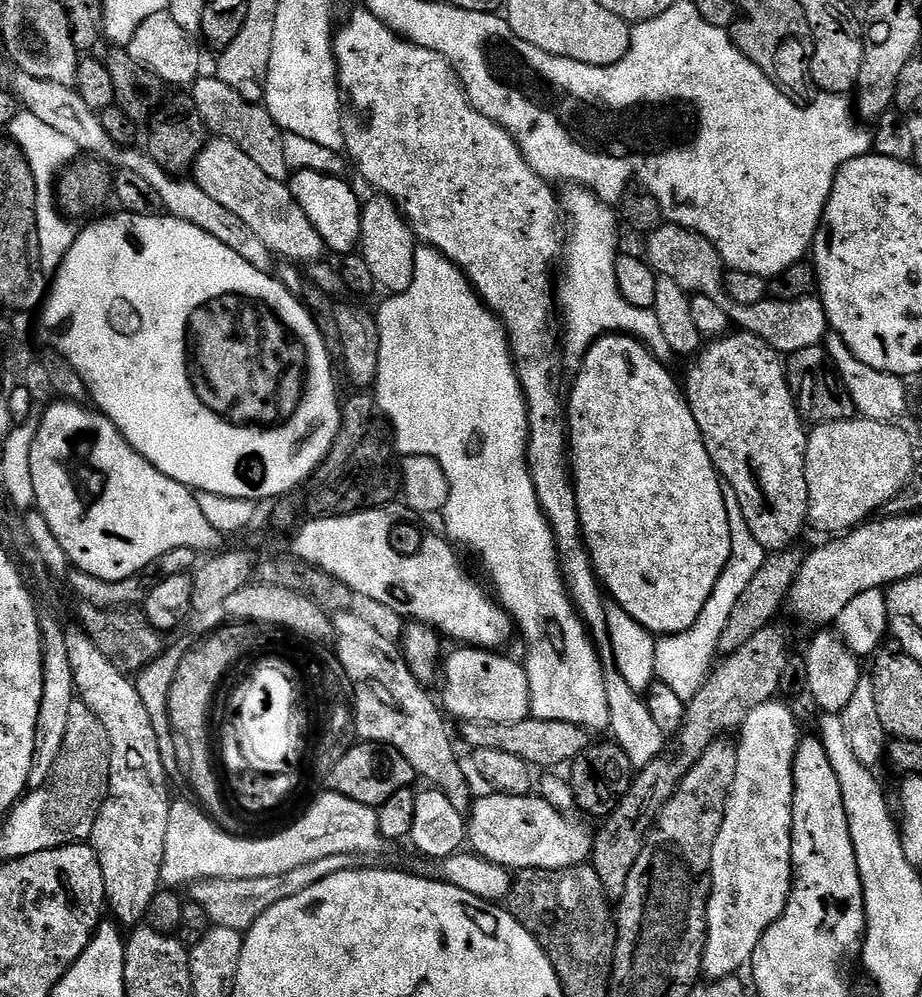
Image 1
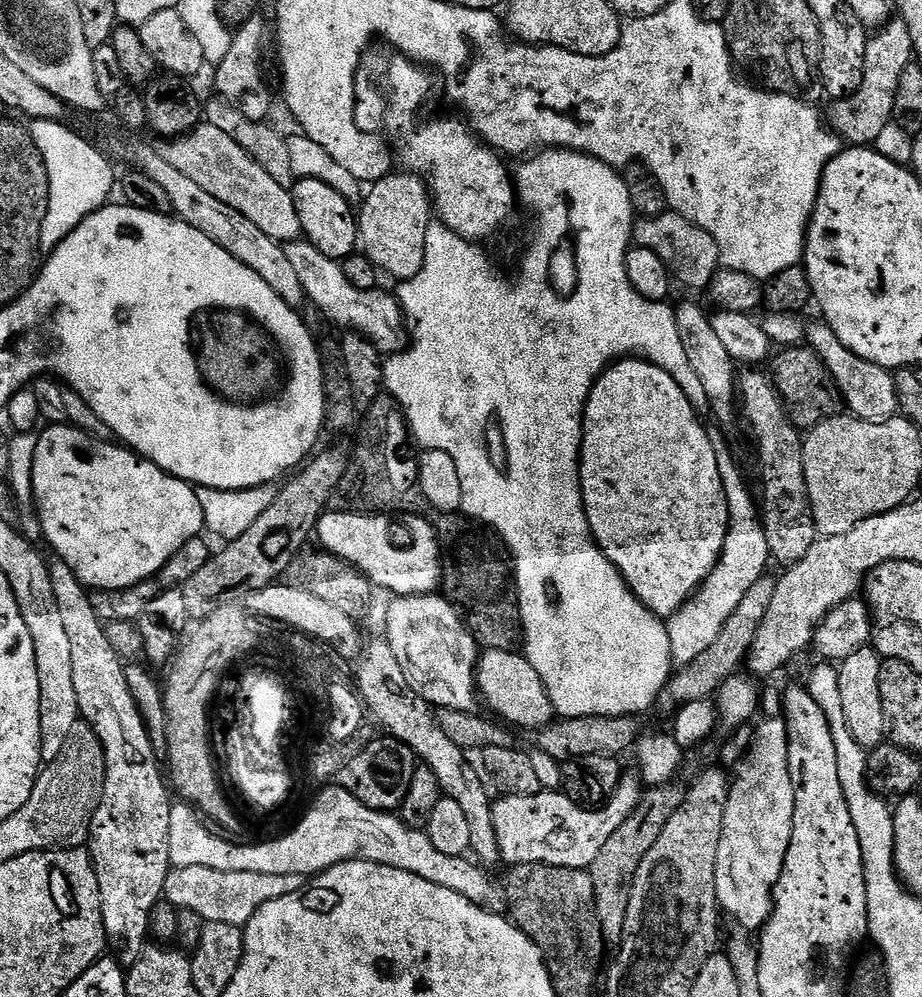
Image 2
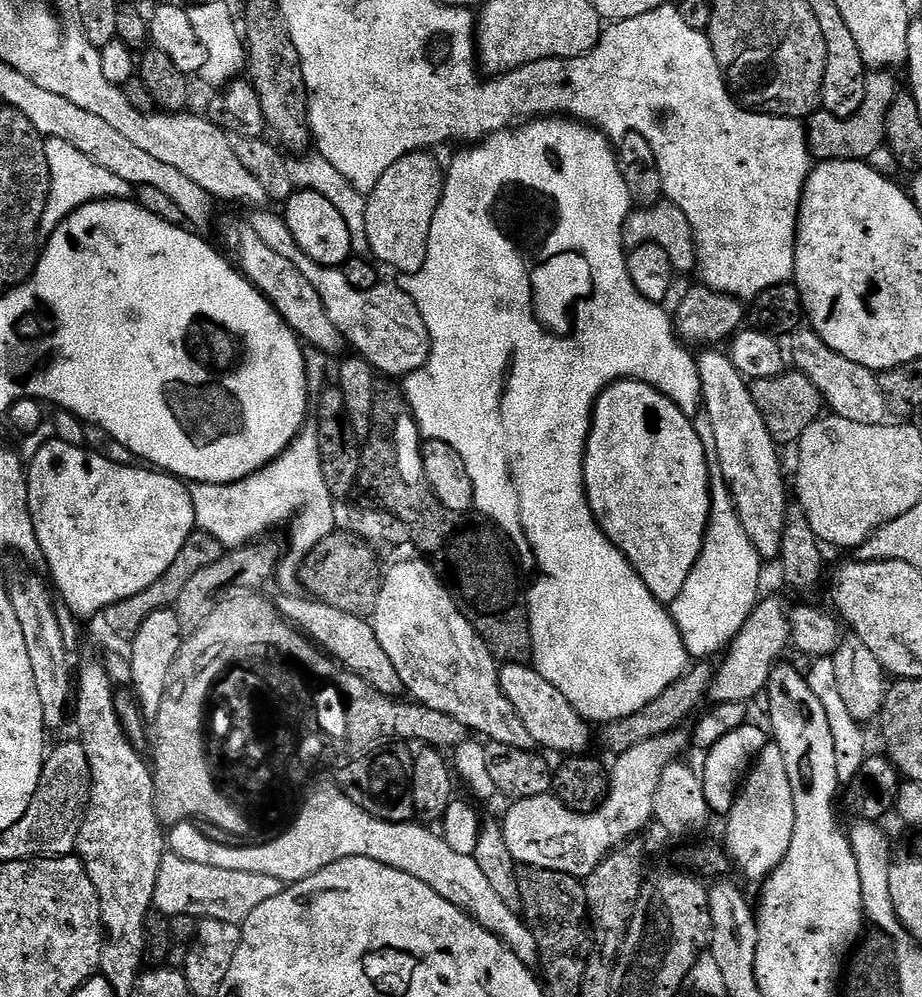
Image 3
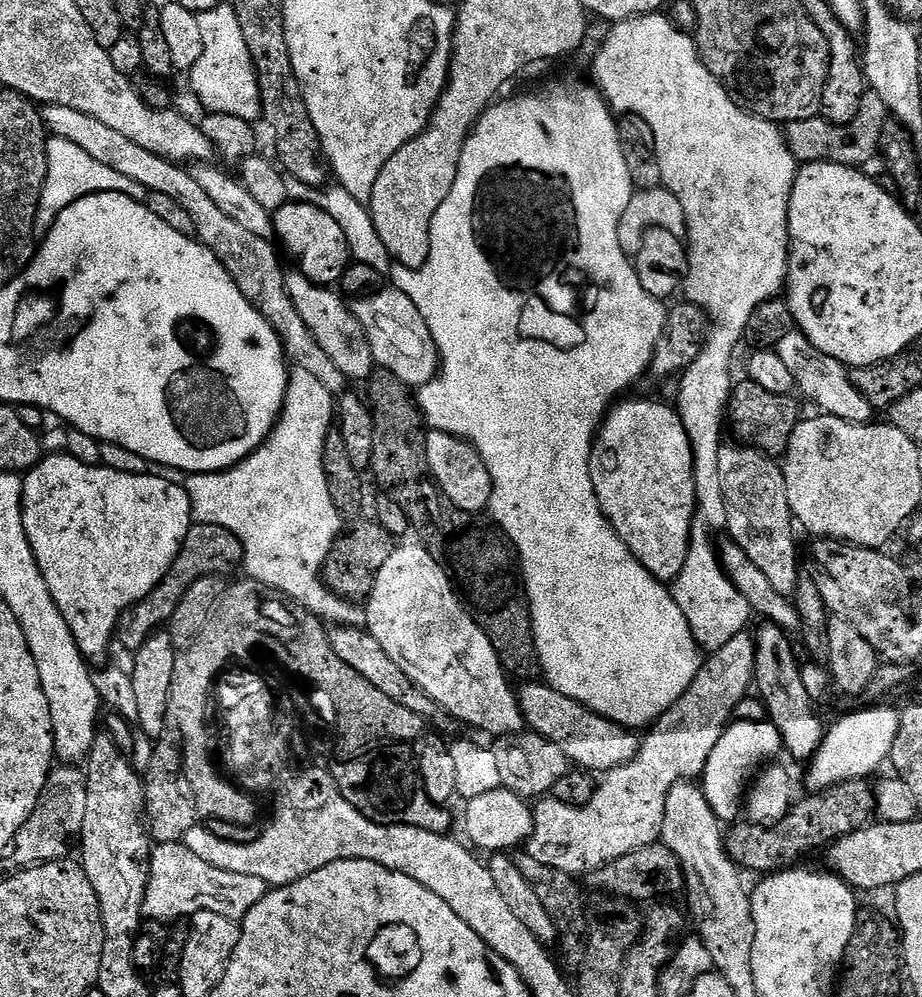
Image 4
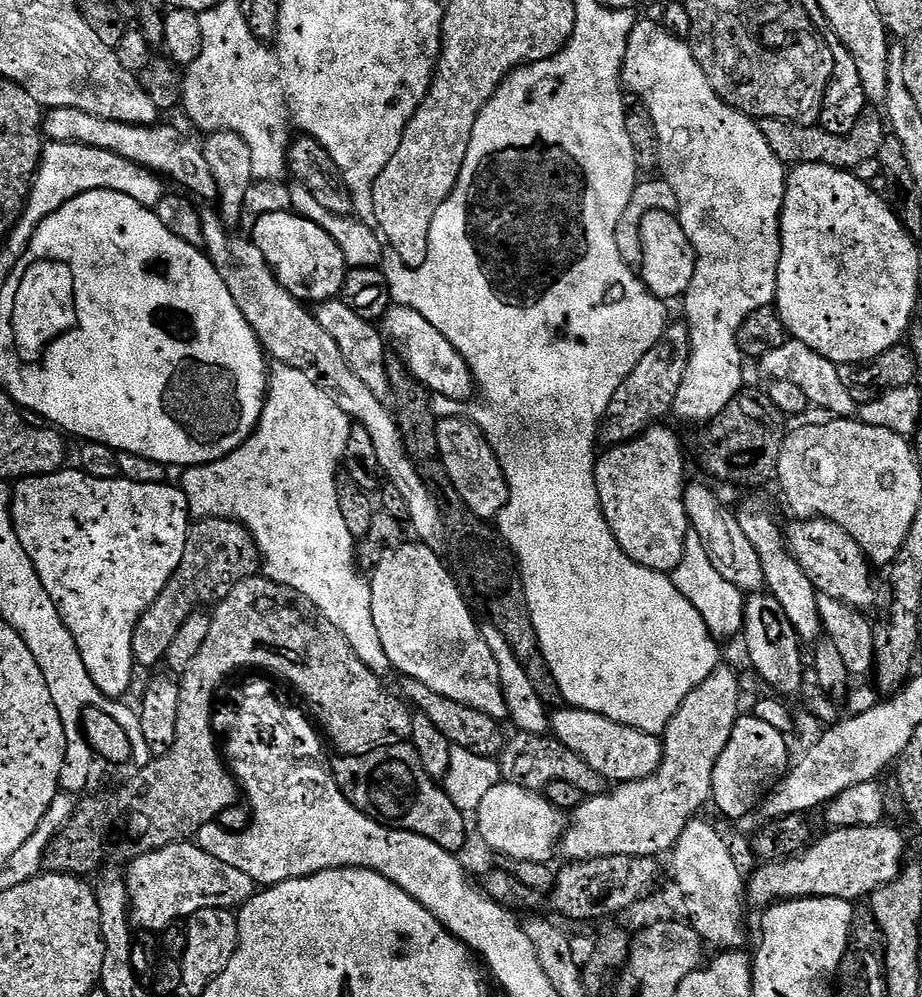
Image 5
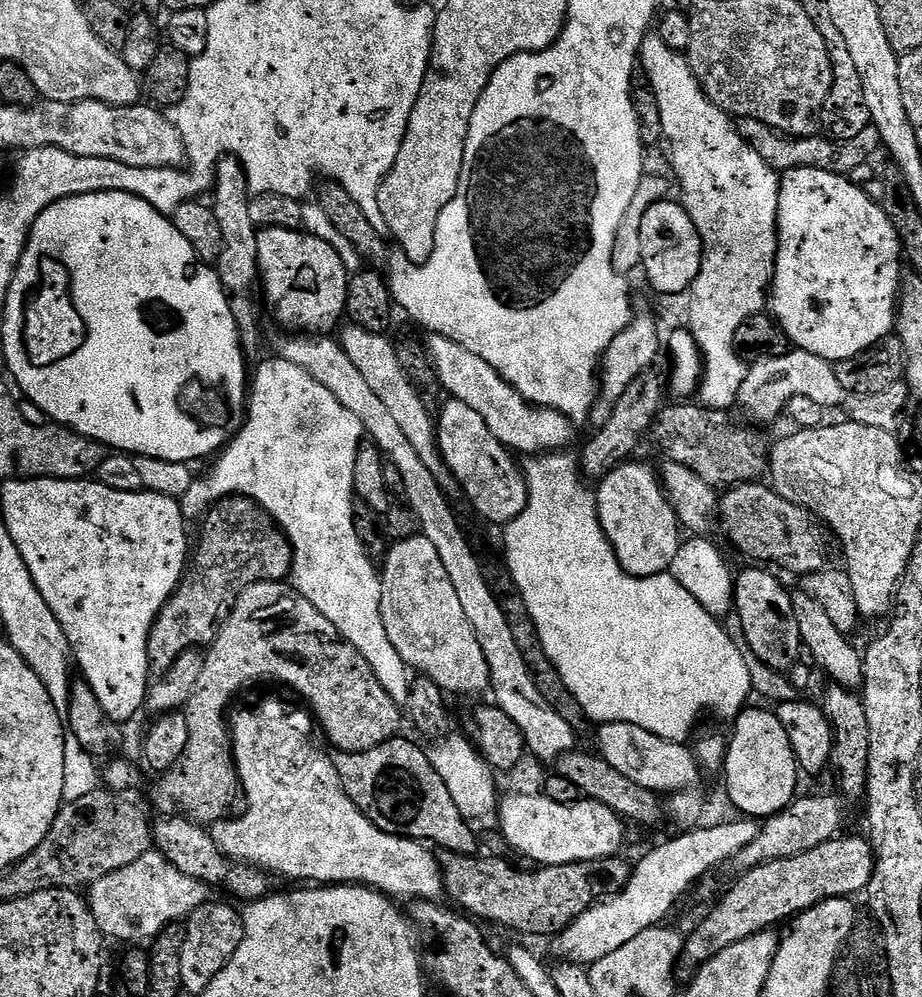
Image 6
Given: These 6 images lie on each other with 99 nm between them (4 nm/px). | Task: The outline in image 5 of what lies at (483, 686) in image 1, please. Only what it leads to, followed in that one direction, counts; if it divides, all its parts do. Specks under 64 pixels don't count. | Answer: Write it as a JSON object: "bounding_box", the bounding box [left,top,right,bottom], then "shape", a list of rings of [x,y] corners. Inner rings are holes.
{"bounding_box":[550,707,664,782],"shape":[[[557,707],[550,716],[550,732],[560,743],[574,750],[574,754],[590,762],[590,766],[598,770],[598,774],[602,774],[608,782],[650,778],[650,774],[658,770],[664,757],[660,736],[652,736],[648,732],[619,724],[602,714],[594,714],[581,708]]]}

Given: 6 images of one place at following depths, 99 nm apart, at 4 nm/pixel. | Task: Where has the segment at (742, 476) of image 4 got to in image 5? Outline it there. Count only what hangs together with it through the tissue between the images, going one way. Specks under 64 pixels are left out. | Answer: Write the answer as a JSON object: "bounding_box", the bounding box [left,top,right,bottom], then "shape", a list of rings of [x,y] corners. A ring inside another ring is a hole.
{"bounding_box":[736,494,824,641],"shape":[[[758,494],[749,495],[752,496],[749,500],[741,502],[736,517],[743,532],[746,533],[746,538],[750,538],[754,550],[758,550],[758,559],[762,561],[764,588],[771,592],[774,598],[778,598],[778,602],[782,602],[782,610],[786,610],[786,618],[790,618],[790,626],[794,626],[801,641],[819,641],[824,636],[822,614],[818,614],[820,593],[816,591],[814,582],[806,578],[806,570],[798,566],[794,554],[788,548],[785,529],[782,524],[780,528],[771,506],[762,497],[754,495]]]}

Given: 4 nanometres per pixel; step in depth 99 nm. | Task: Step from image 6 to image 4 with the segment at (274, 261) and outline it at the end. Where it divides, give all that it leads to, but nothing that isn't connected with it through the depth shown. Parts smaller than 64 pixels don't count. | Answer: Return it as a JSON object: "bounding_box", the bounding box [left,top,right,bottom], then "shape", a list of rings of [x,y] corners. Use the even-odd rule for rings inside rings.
{"bounding_box":[274,202,350,286],"shape":[[[289,202],[283,204],[274,214],[276,226],[275,239],[284,243],[284,248],[296,259],[295,267],[310,282],[323,286],[339,285],[342,274],[350,263],[346,234],[338,227],[338,222],[326,214],[326,210],[318,210],[318,206]]]}

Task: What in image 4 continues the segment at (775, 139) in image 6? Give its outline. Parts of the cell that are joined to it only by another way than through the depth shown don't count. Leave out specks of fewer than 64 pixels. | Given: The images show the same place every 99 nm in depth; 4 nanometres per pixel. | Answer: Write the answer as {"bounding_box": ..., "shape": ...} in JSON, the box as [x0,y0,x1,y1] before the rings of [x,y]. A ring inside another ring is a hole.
{"bounding_box":[782,90,889,169],"shape":[[[868,90],[862,98],[862,110],[858,118],[854,118],[854,122],[832,124],[824,119],[823,115],[818,115],[785,124],[782,131],[797,165],[830,162],[847,168],[863,169],[864,164],[870,162],[870,158],[881,155],[882,130],[889,118],[886,102],[882,102],[882,98],[878,98],[876,92]]]}

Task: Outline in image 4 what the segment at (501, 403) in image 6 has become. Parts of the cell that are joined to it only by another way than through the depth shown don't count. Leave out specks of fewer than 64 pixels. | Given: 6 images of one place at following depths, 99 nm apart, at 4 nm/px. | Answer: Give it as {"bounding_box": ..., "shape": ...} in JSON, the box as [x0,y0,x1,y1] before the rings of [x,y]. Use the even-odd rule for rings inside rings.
{"bounding_box":[351,286,440,390],"shape":[[[385,286],[372,296],[357,299],[351,310],[361,323],[379,367],[390,370],[394,378],[413,390],[425,387],[435,378],[440,370],[440,352],[430,334],[430,326],[426,326],[426,318],[418,314],[418,306],[414,306],[406,294],[399,292],[395,286]]]}

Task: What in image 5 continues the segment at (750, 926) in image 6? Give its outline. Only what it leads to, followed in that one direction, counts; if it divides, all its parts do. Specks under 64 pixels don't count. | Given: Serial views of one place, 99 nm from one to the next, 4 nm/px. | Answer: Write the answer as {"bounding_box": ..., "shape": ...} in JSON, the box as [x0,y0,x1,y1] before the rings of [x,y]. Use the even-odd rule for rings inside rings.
{"bounding_box":[746,824,906,910],"shape":[[[875,824],[869,828],[834,828],[819,840],[819,838],[813,839],[811,843],[807,845],[803,850],[796,853],[795,856],[787,856],[785,860],[769,860],[759,865],[760,869],[751,877],[750,875],[746,880],[746,900],[749,905],[752,904],[757,910],[763,910],[771,908],[774,904],[779,904],[782,900],[801,900],[807,896],[813,896],[814,898],[838,898],[839,900],[851,900],[853,902],[860,902],[863,898],[871,897],[873,892],[879,890],[879,888],[885,888],[888,883],[894,878],[898,878],[902,869],[905,867],[906,859],[904,860],[904,836],[896,828],[888,828],[889,826],[881,826]]]}

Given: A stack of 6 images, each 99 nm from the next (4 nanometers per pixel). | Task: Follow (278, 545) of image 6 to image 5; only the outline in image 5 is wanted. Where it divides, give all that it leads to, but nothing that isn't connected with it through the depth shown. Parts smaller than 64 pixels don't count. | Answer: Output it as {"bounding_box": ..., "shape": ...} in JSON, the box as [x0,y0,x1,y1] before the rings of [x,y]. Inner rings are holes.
{"bounding_box":[132,518,261,669],"shape":[[[226,518],[195,521],[188,529],[186,550],[182,562],[178,562],[178,570],[174,570],[170,582],[162,586],[162,594],[154,598],[146,614],[138,618],[138,626],[134,626],[132,645],[137,665],[141,669],[161,667],[166,650],[170,650],[170,642],[174,642],[178,630],[182,630],[182,622],[195,612],[225,600],[238,582],[257,575],[261,568],[260,551],[249,528]]]}

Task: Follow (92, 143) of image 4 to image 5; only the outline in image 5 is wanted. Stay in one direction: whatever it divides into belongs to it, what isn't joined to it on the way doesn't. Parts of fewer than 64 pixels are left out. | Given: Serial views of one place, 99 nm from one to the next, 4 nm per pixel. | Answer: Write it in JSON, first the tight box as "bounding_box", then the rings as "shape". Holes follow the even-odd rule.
{"bounding_box":[200,210,448,553],"shape":[[[204,210],[201,211],[200,217],[204,234],[203,251],[212,259],[212,265],[218,270],[218,274],[222,274],[226,290],[230,290],[238,310],[242,310],[242,318],[250,322],[265,353],[275,363],[302,370],[306,378],[310,378],[319,388],[326,390],[326,394],[330,394],[330,398],[334,398],[334,402],[342,406],[349,420],[366,426],[378,453],[381,473],[386,477],[387,483],[396,487],[396,496],[404,499],[404,508],[408,511],[407,523],[410,528],[412,523],[412,528],[416,531],[415,539],[428,548],[443,553],[448,543],[448,528],[444,525],[440,504],[429,490],[428,483],[420,477],[416,463],[406,450],[393,409],[385,401],[379,400],[362,379],[354,374],[337,343],[316,321],[315,311],[309,310],[284,289],[282,282],[278,282],[270,262],[266,262],[262,250],[258,250],[254,241],[247,235],[235,236],[232,233],[235,231],[221,220],[219,211]]]}

